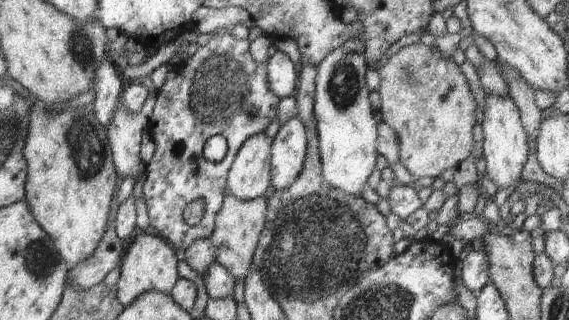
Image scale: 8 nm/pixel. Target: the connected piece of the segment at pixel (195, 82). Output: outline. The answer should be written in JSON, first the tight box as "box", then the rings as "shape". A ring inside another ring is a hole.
{"box":[141,30,280,250],"shape":[[[228,30],[214,34],[194,55],[169,70],[163,86],[157,91],[156,100],[157,103],[149,118],[151,125],[148,129],[155,144],[155,151],[153,159],[145,165],[147,179],[141,193],[147,203],[150,230],[175,249],[186,250],[196,239],[211,237],[215,216],[229,193],[227,178],[233,160],[249,137],[265,132],[267,126],[276,119],[280,98],[269,87],[267,66],[258,64],[253,59],[250,41],[232,36]],[[213,135],[221,135],[227,141],[228,150],[220,162],[210,162],[203,156],[203,145]],[[196,199],[201,199],[205,203],[205,211],[199,224],[189,226],[183,220],[183,209]]]}

